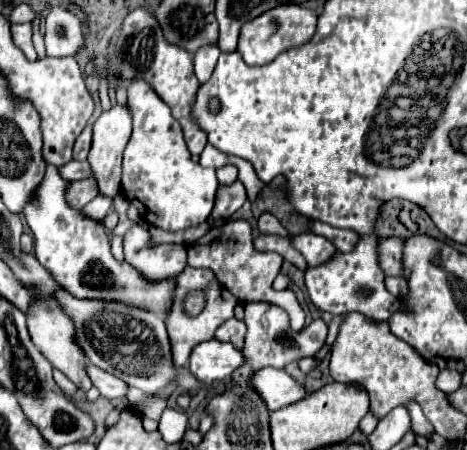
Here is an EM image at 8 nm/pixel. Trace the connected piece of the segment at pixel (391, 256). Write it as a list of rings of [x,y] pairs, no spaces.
[[[379,238],[377,240],[377,254],[379,266],[387,276],[401,276],[401,238]]]

